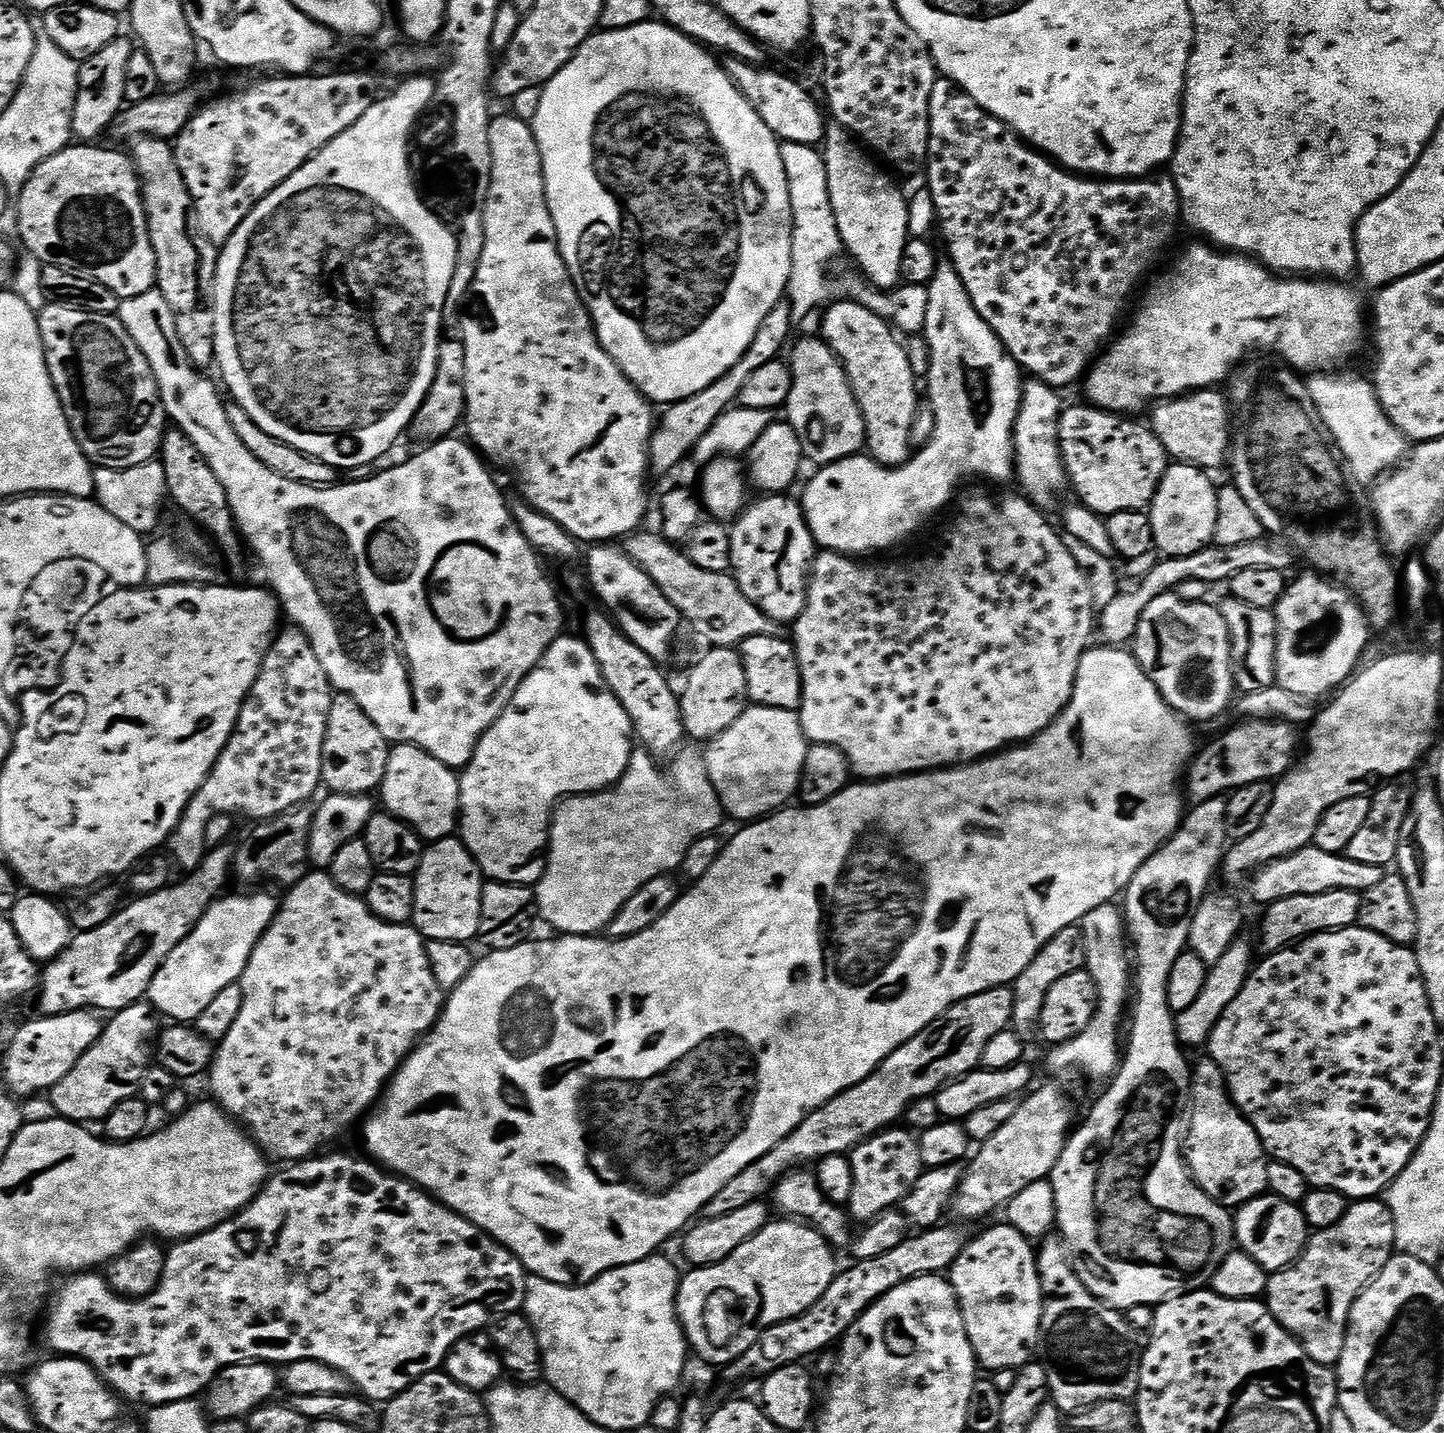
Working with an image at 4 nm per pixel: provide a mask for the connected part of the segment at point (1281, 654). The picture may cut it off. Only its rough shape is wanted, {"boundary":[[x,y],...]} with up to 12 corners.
{"boundary":[[1300,576],[1275,606],[1276,684],[1319,701],[1365,659],[1347,588]]}

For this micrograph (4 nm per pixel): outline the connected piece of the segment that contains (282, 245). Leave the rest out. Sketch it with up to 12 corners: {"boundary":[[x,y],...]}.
{"boundary":[[407,77],[219,249],[215,363],[266,434],[389,455],[456,237]]}

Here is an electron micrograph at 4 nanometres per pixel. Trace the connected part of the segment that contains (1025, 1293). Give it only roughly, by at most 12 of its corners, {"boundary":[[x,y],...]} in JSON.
{"boundary":[[1000,1222],[950,1269],[993,1373],[1033,1363],[1046,1297],[1033,1241]]}

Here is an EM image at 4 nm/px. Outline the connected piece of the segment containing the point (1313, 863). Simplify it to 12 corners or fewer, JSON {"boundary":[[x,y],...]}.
{"boundary":[[1309,846],[1250,885],[1260,906],[1382,882],[1385,869]]}

